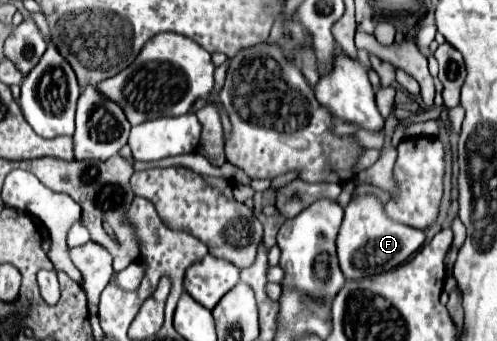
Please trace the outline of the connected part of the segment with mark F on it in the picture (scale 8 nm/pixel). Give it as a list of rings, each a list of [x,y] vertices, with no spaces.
[[[367,195],[367,197],[353,197],[353,201],[345,207],[345,217],[343,217],[343,223],[341,223],[341,229],[337,235],[337,255],[339,255],[339,265],[341,265],[343,275],[347,279],[361,279],[361,277],[385,273],[385,271],[393,269],[395,265],[401,265],[417,249],[421,249],[423,243],[425,243],[425,233],[421,229],[413,229],[409,225],[391,221],[383,211],[383,203],[377,197]]]

